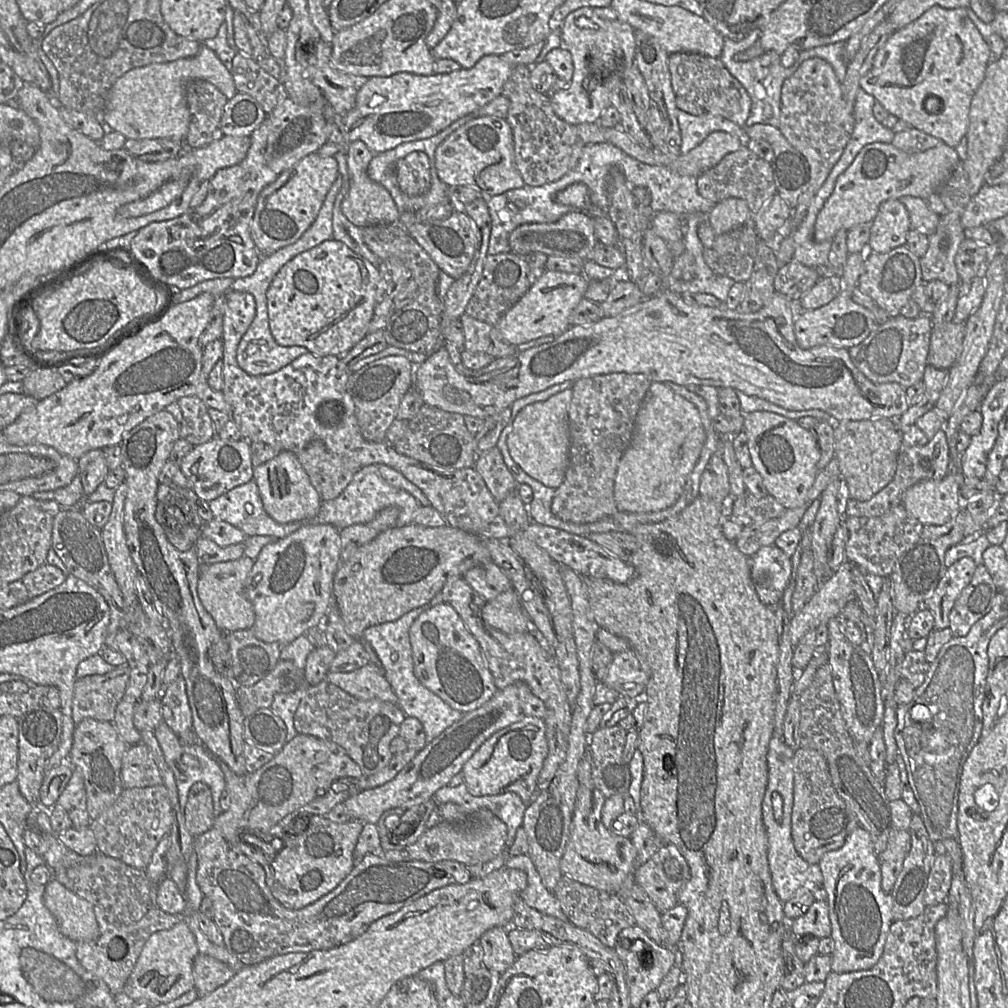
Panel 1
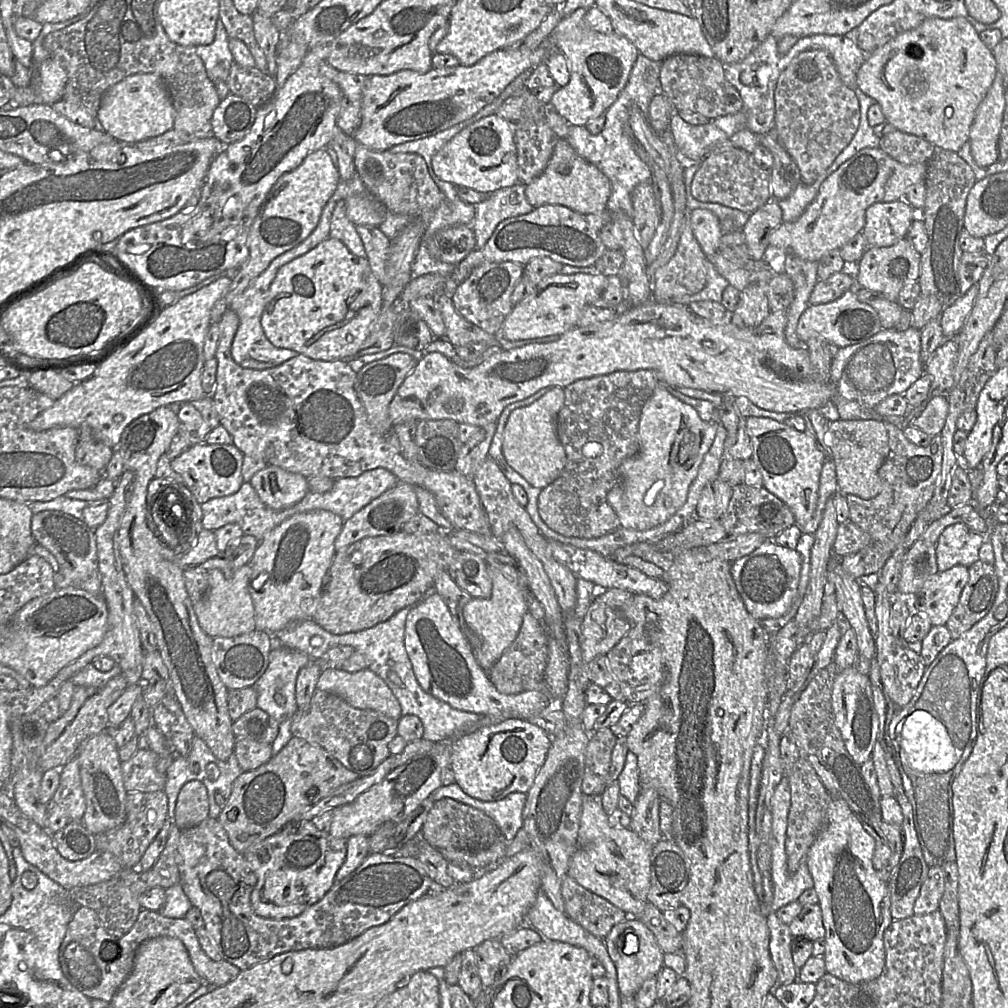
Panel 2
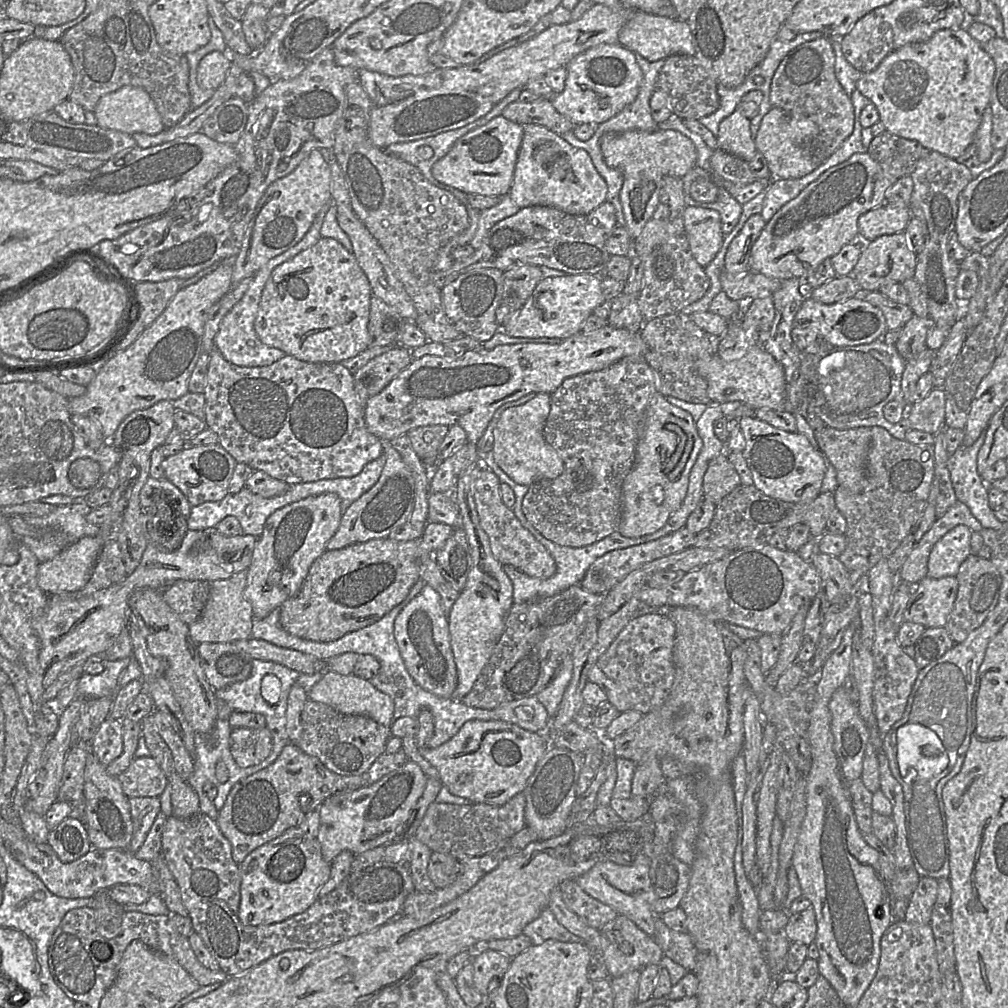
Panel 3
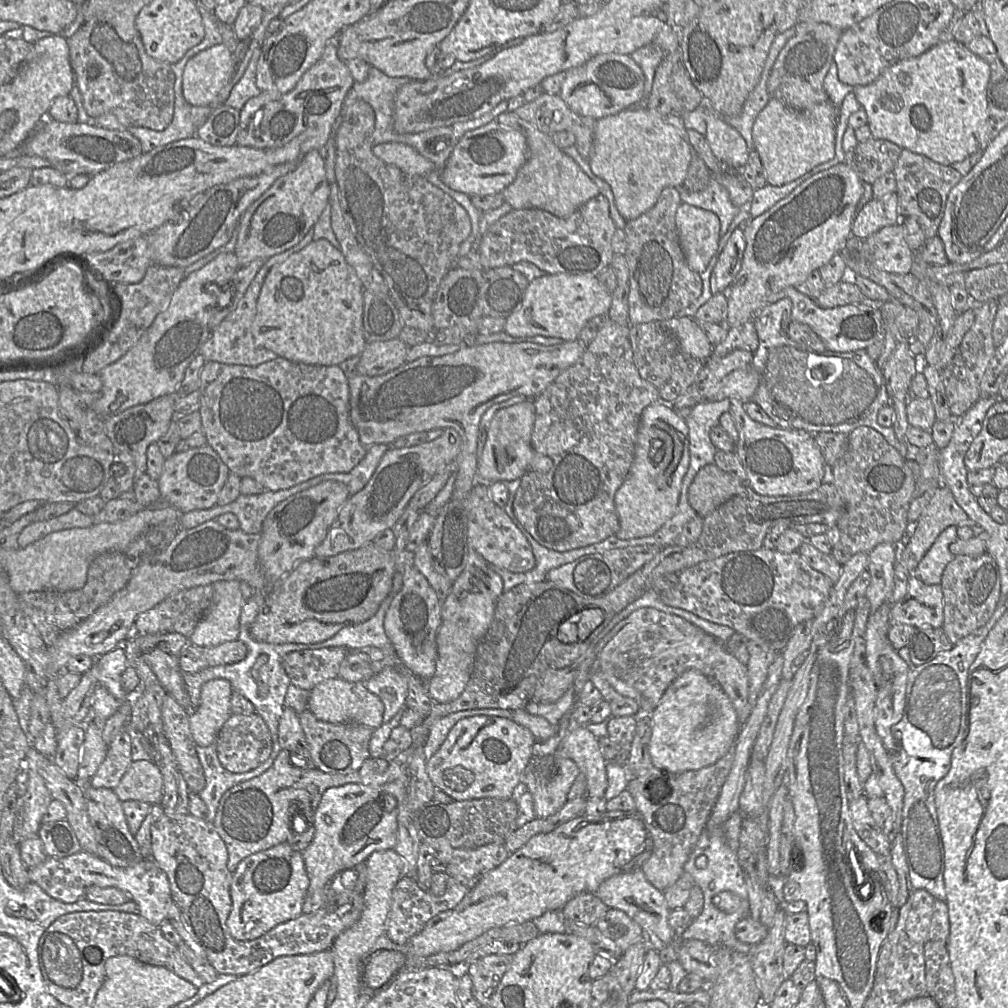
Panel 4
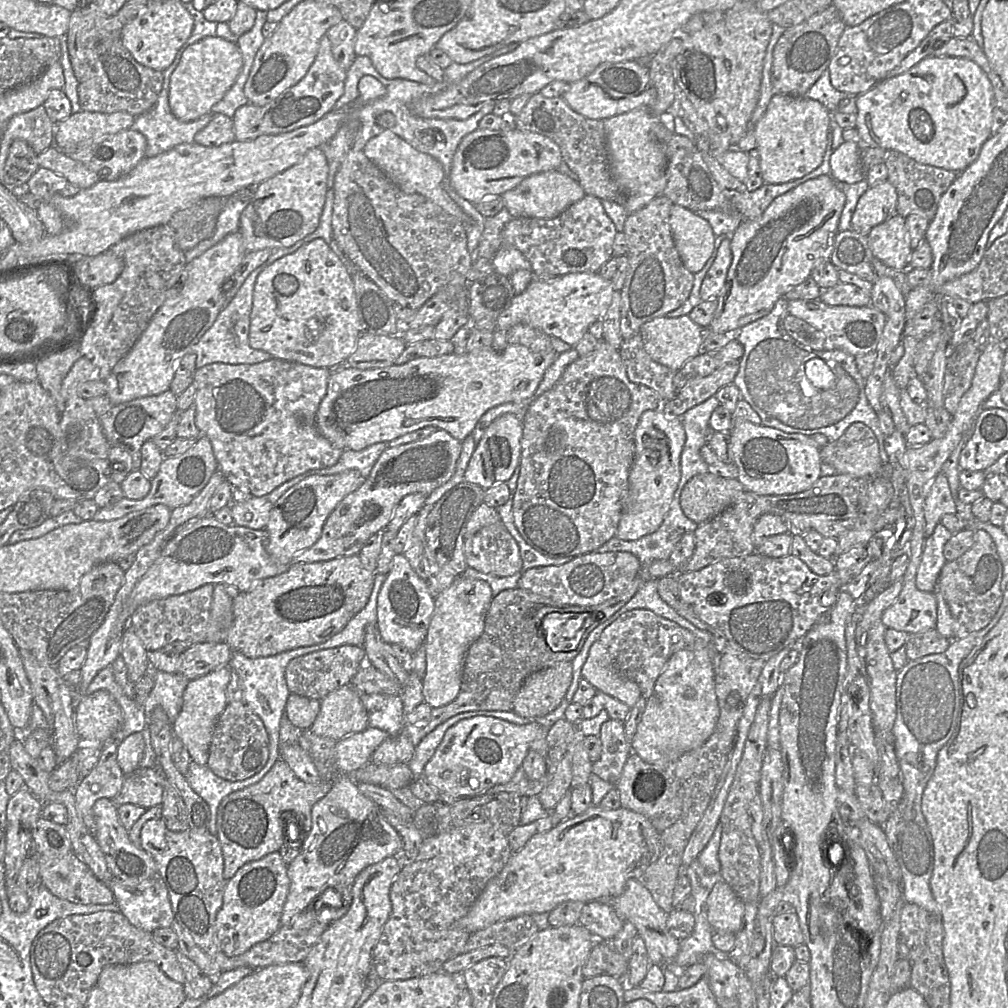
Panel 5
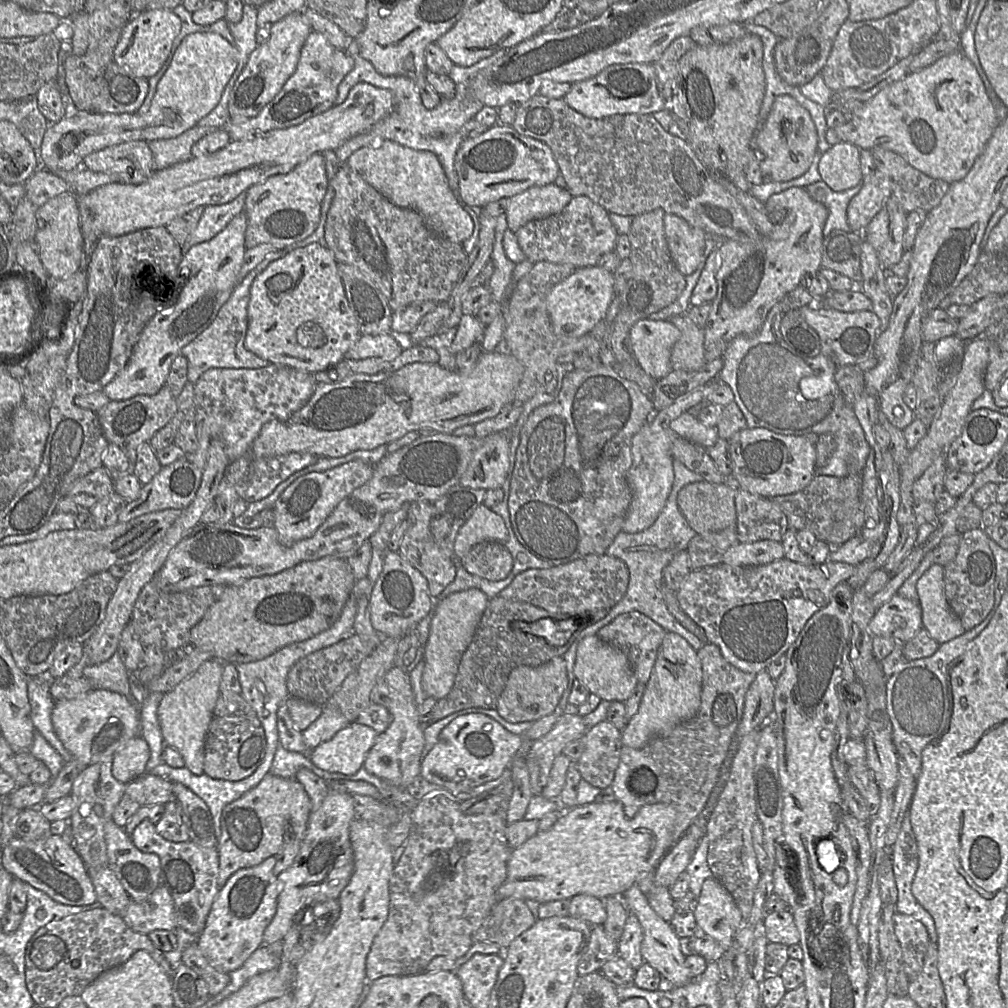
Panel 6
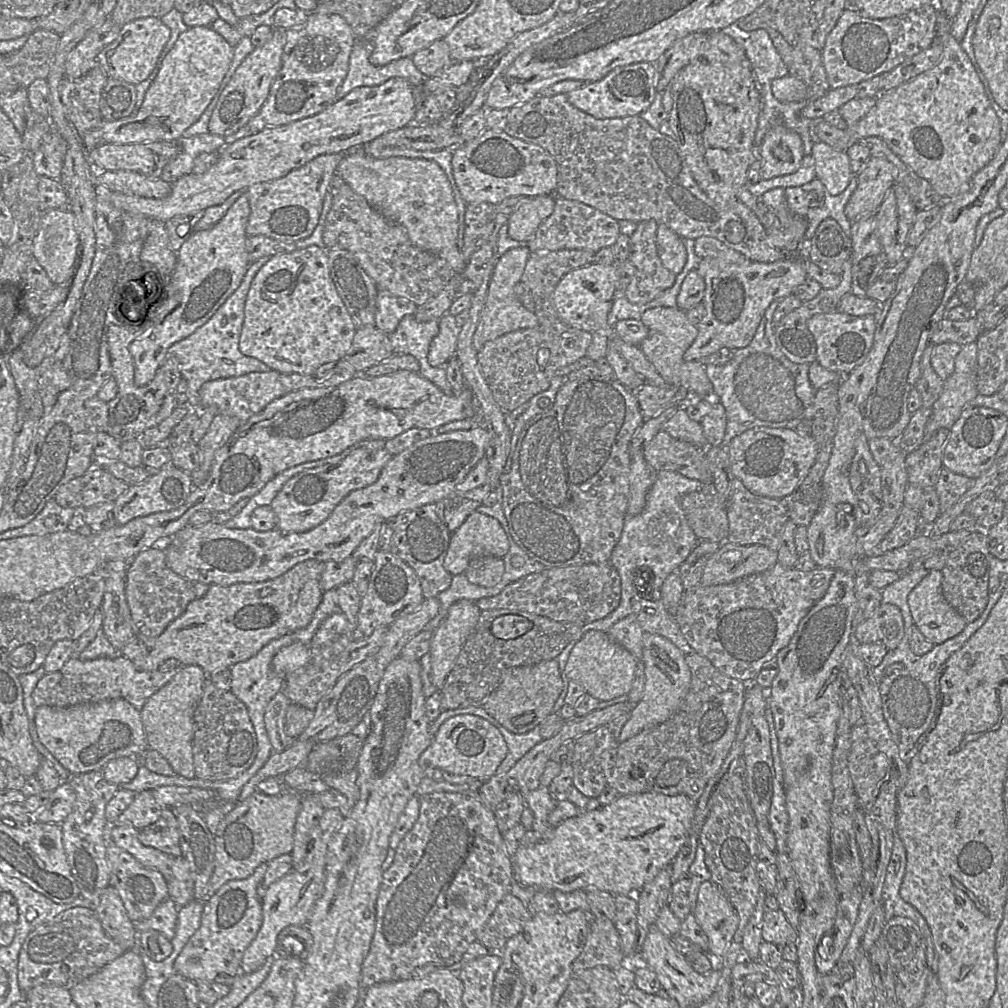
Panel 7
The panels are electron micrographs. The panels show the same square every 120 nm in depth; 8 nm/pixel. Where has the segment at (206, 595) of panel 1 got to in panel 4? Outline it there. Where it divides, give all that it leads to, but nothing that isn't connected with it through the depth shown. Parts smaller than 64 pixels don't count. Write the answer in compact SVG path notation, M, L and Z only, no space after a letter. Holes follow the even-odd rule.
M238 580L218 581L212 584L209 608L189 638L190 644L212 648L238 640L240 616L245 600Z

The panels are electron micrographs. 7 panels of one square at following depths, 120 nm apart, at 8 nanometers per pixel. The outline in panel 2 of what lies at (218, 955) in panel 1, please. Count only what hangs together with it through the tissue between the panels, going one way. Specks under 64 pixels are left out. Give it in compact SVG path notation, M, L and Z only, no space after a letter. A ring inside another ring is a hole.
M78 907L67 926L59 949L60 966L65 977L85 996L109 1002L131 973L139 945L147 939L159 936L174 937L183 942L203 984L223 986L235 979L241 971L224 959L214 961L209 958L201 948L195 928L185 917L170 918L158 911L142 909L125 935L114 936L103 928L97 913L87 907Z

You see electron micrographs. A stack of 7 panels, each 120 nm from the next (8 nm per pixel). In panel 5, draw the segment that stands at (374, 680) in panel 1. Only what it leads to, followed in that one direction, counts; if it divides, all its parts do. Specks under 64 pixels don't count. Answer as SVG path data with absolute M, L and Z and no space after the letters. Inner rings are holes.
M351 685L343 686L320 700L320 711L310 731L340 740L368 728L368 714L361 694Z

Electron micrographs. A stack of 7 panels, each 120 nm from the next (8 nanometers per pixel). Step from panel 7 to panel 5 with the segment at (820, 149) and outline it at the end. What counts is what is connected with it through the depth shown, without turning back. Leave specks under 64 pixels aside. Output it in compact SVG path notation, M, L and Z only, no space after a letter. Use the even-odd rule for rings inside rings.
M845 141L830 157L830 175L836 182L853 184L866 179L860 159L863 145Z

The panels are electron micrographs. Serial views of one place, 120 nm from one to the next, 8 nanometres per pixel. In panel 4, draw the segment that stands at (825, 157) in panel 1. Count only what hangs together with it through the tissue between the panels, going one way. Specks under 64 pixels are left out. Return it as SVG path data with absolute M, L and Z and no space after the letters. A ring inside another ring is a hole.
M798 22L795 35L780 51L767 83L771 98L797 110L828 102L823 87L826 74L834 61L834 53L842 31L823 22Z

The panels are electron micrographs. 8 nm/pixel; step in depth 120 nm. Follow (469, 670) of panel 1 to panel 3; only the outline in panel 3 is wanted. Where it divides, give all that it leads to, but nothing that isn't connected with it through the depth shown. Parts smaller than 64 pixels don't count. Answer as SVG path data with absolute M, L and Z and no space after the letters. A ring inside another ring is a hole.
M426 584L398 614L394 621L394 637L414 681L441 698L451 698L457 686L457 669L451 649L449 622L439 593L430 585ZM536 696L503 703L493 711L496 720L517 725L533 733L543 733L550 725L551 718Z

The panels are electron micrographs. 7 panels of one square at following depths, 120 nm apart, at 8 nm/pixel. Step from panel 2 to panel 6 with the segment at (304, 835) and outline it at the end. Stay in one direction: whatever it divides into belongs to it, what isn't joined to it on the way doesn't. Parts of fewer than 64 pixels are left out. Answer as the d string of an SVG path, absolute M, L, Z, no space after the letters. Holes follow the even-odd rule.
M271 856L256 866L240 869L220 888L208 914L205 928L195 942L209 964L217 971L229 974L237 970L263 945L263 934L276 913L280 893L280 882L273 872L275 863L275 856Z

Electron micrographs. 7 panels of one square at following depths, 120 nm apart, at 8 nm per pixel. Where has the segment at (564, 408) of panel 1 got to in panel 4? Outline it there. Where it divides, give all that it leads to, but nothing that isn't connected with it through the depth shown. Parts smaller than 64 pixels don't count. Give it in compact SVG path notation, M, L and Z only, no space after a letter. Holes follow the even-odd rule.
M533 400L499 410L491 420L482 454L478 458L477 482L491 484L497 481L521 479L528 471L548 472L553 461L534 450L531 444L535 421Z

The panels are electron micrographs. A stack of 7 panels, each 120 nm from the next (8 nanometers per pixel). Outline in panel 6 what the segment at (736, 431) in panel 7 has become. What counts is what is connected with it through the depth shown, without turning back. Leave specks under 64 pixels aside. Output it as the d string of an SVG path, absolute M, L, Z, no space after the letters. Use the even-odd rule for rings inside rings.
M776 303L758 332L731 339L721 357L723 367L717 380L732 389L747 428L762 427L785 435L832 434L836 448L825 466L817 469L817 474L835 477L861 474L870 447L854 409L846 403L834 379L838 367L822 353L809 358L788 346L780 332L782 315L781 306Z

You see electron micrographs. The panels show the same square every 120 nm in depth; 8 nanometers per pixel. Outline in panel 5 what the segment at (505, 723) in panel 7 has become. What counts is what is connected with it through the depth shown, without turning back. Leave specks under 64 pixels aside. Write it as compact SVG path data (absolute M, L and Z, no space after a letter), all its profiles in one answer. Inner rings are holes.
M561 662L535 672L523 682L512 711L524 718L545 716L561 704L571 682L571 662Z

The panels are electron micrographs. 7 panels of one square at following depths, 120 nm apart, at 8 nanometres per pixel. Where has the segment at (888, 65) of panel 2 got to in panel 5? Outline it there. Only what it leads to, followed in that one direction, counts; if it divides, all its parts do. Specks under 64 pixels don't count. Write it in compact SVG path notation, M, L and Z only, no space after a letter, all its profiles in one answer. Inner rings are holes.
M929 56L908 71L888 77L867 92L860 94L856 97L857 106L857 120L856 126L860 137L860 143L867 147L879 147L885 150L894 150L907 155L918 163L931 165L943 168L949 171L960 173L970 166L979 156L983 144L992 135L991 128L993 122L993 109L994 109L994 93L991 82L984 72L984 70L977 65L974 61L967 58L950 57L950 56Z

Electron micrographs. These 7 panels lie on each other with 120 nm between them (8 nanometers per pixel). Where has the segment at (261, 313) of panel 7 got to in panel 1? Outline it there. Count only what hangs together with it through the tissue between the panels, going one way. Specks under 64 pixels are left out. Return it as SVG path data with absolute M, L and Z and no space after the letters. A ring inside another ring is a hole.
M335 239L287 262L267 291L269 327L281 346L302 346L317 356L342 357L367 334L385 281L366 258Z

